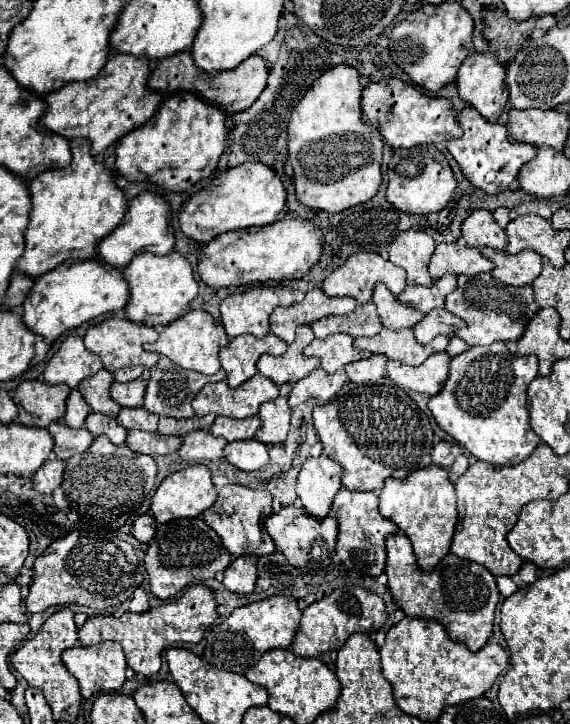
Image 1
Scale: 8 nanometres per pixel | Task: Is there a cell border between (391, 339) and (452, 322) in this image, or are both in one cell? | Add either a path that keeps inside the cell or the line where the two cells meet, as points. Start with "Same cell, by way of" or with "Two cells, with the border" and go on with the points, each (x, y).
Two cells, with the border (411, 328), (416, 340), (420, 344), (428, 344), (428, 342), (431, 342), (435, 337), (439, 337), (439, 335), (451, 337)

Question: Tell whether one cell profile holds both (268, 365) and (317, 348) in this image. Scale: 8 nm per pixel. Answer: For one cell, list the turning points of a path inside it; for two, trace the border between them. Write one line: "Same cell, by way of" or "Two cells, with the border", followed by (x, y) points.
Two cells, with the border (315, 339), (311, 344), (308, 344), (308, 347), (304, 348), (304, 354), (307, 357), (320, 358), (321, 367)

